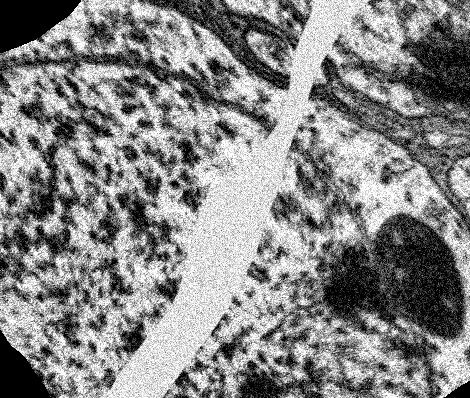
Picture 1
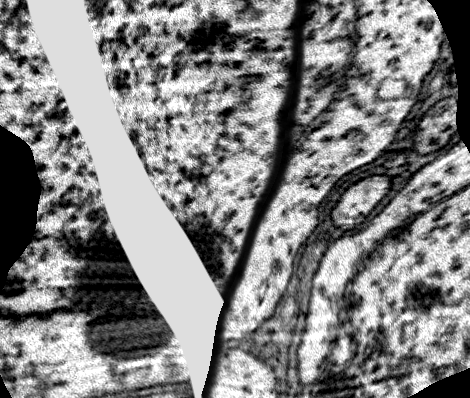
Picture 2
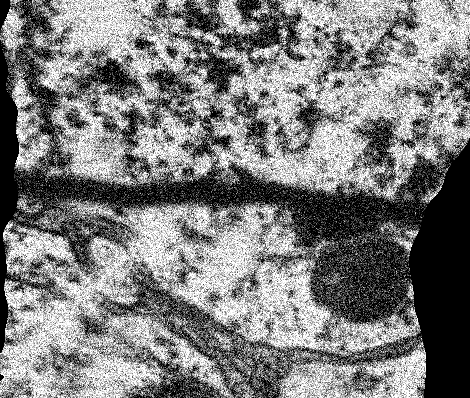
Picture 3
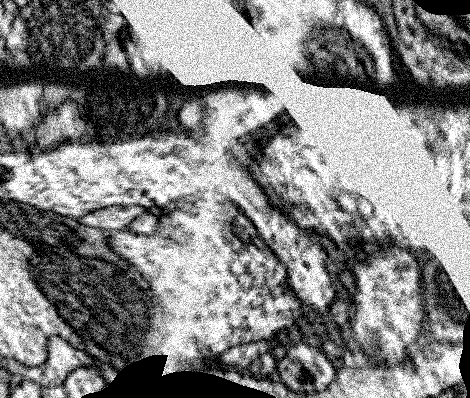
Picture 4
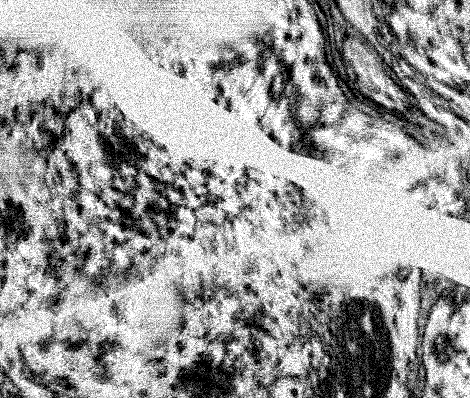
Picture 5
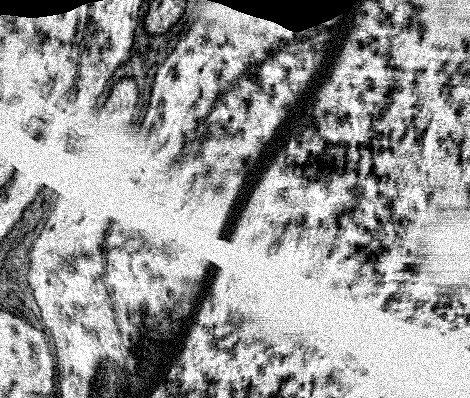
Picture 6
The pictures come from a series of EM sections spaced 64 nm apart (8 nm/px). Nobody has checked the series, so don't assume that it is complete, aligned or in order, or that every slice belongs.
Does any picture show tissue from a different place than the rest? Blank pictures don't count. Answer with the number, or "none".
4

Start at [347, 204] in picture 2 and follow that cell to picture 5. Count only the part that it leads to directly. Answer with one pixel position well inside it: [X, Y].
[364, 69]

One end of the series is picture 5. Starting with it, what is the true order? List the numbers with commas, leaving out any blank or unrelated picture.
5, 1, 3, 6, 2

